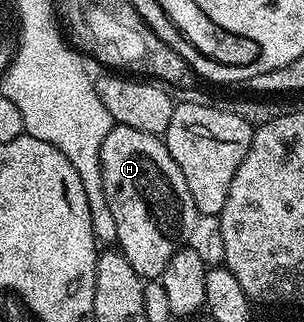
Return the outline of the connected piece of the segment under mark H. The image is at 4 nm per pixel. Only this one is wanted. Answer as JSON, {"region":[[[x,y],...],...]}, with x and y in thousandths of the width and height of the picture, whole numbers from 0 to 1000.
{"region":[[[398,385],[349,416],[329,512],[349,627],[362,627],[375,693],[388,699],[388,776],[477,873],[516,866],[572,786],[609,767],[645,720],[651,661],[612,581],[612,553],[599,553],[586,503],[559,491],[559,466],[530,425]]]}

